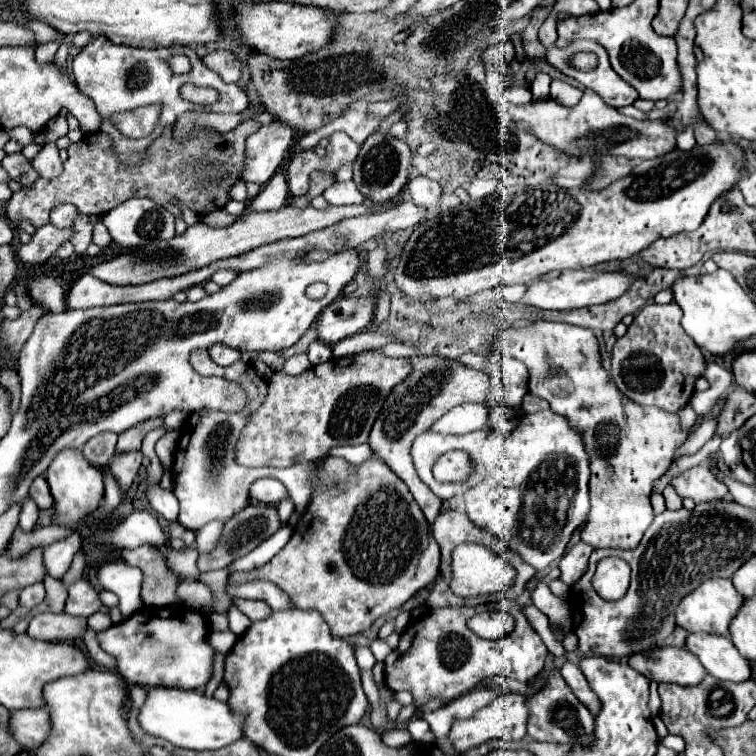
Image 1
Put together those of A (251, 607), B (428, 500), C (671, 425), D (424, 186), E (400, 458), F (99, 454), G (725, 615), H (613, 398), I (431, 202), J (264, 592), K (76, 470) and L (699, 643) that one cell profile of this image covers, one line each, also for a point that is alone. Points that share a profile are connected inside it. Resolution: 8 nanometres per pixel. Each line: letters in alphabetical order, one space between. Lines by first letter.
A
B E
C H
D I
F
G
J
K
L

